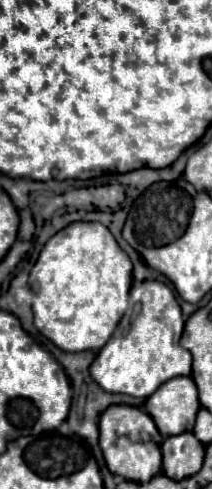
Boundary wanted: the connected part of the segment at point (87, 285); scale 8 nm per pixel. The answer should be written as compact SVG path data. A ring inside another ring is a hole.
M71 223L69 227L55 233L43 247L35 267L29 275L29 287L33 291L33 313L35 327L65 351L87 351L101 349L115 327L119 325L123 313L127 311L127 297L131 287L131 261L127 253L117 245L111 231L101 223Z

